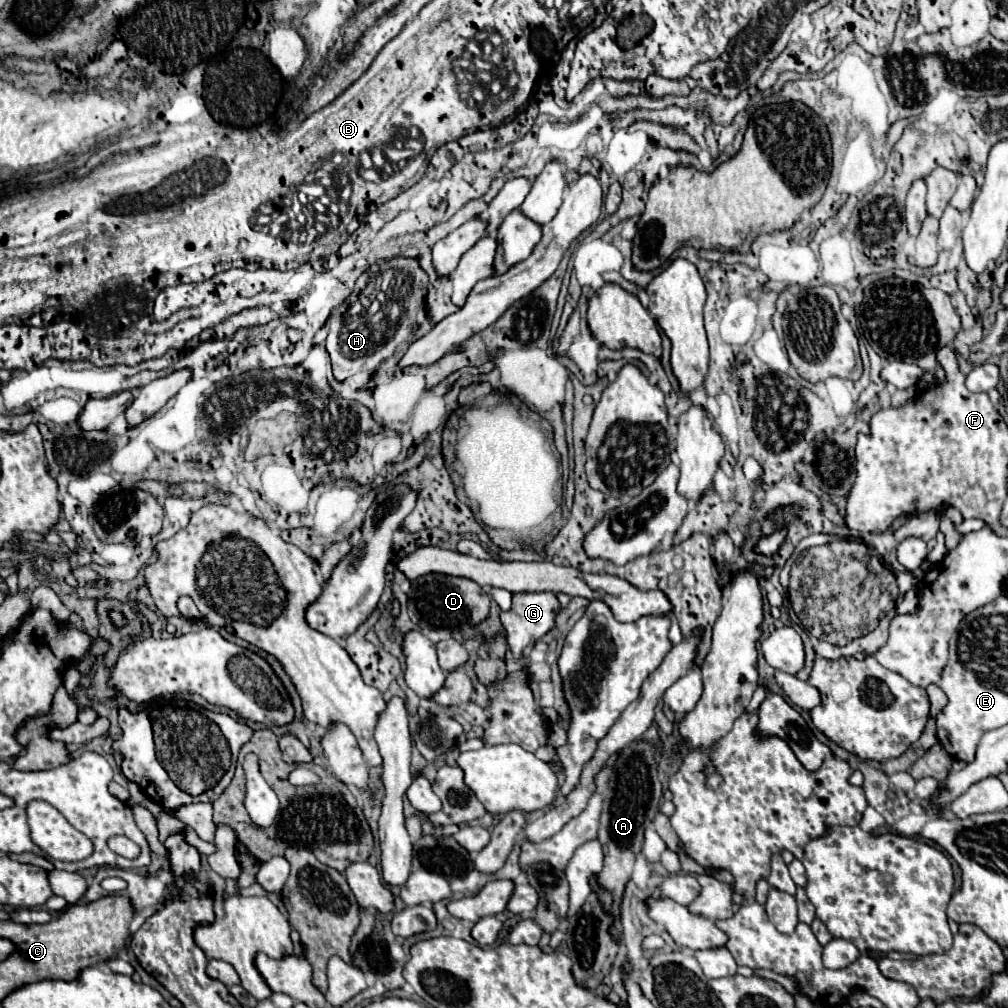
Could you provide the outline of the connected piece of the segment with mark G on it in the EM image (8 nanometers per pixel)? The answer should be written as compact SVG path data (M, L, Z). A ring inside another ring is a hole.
M514 593L512 609L500 613L508 645L516 659L526 657L534 643L554 625L560 601L554 593Z

